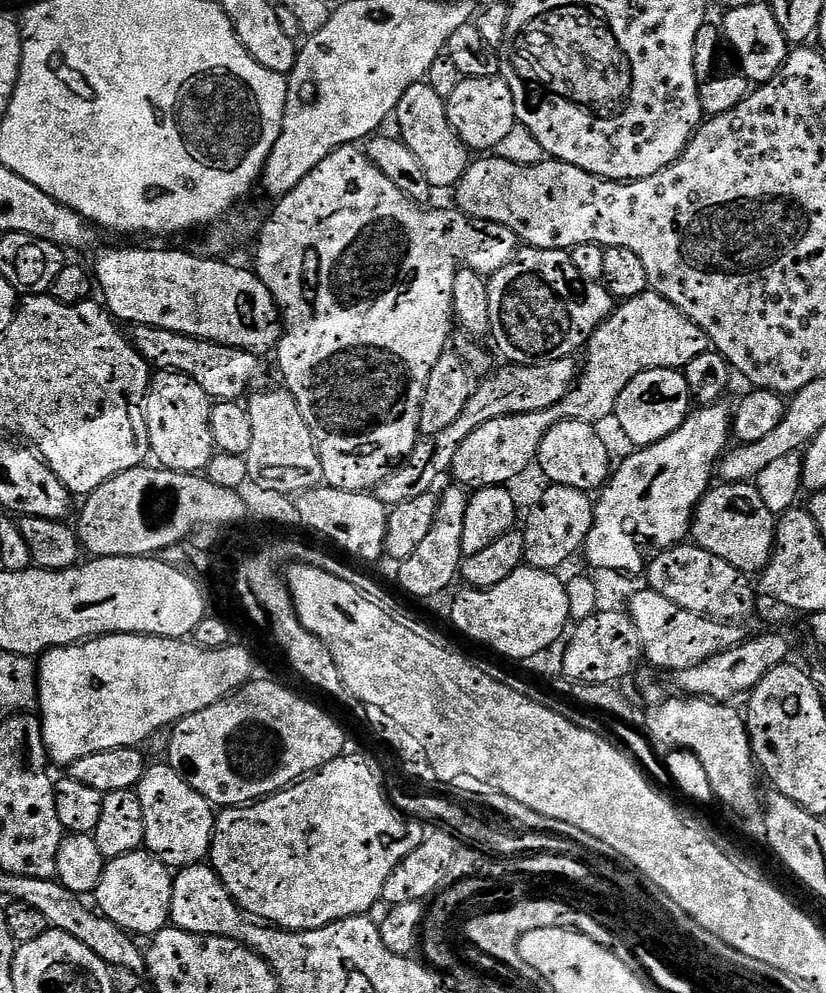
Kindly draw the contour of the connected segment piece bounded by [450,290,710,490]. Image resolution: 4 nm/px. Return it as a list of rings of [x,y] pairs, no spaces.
[[[647,290],[638,297],[625,299],[619,306],[613,307],[612,313],[601,322],[598,330],[594,330],[594,334],[589,338],[586,351],[583,353],[584,369],[581,372],[579,369],[578,379],[566,394],[566,398],[546,410],[494,418],[494,422],[486,422],[486,426],[478,426],[478,430],[474,430],[474,434],[470,434],[470,438],[466,438],[462,446],[458,446],[458,454],[454,454],[452,463],[451,479],[456,479],[453,481],[457,485],[468,490],[511,485],[511,480],[518,479],[528,467],[532,468],[537,463],[539,446],[556,423],[563,420],[581,420],[595,426],[599,425],[599,420],[604,420],[607,416],[609,419],[613,415],[622,390],[626,389],[638,374],[659,368],[684,370],[690,362],[694,361],[694,358],[709,351],[709,348],[707,334],[689,316],[679,312],[671,302],[662,298],[657,292]]]

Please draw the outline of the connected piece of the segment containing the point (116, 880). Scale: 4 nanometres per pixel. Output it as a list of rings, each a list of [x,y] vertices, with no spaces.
[[[147,850],[122,854],[104,865],[104,873],[94,893],[99,915],[114,922],[133,937],[151,938],[170,924],[173,869],[167,868]]]

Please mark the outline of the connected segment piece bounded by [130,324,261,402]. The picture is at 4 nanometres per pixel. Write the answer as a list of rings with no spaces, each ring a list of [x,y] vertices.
[[[145,324],[131,325],[130,343],[153,369],[177,372],[194,378],[194,382],[198,382],[198,386],[202,386],[202,390],[206,390],[206,394],[216,402],[239,401],[247,397],[253,387],[251,384],[260,376],[261,357],[246,348],[231,348],[229,344],[212,344],[209,340],[195,340],[193,336],[183,336],[177,332]]]

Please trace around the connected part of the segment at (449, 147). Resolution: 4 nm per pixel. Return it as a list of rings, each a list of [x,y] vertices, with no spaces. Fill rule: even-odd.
[[[421,82],[410,86],[406,94],[398,102],[394,113],[394,121],[400,127],[399,139],[404,142],[411,153],[418,158],[423,173],[433,190],[440,188],[455,189],[460,179],[466,174],[470,163],[470,149],[458,138],[454,126],[450,126],[448,105],[445,97],[440,96],[436,88],[431,88],[428,82]]]

